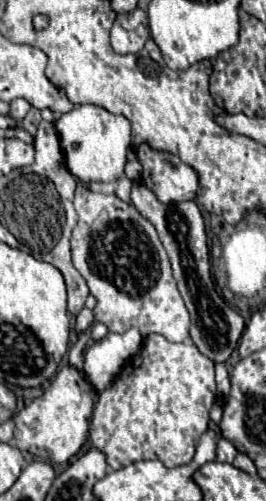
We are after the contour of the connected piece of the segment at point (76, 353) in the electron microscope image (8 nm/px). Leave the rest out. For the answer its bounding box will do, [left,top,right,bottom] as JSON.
[69,329,91,371]

